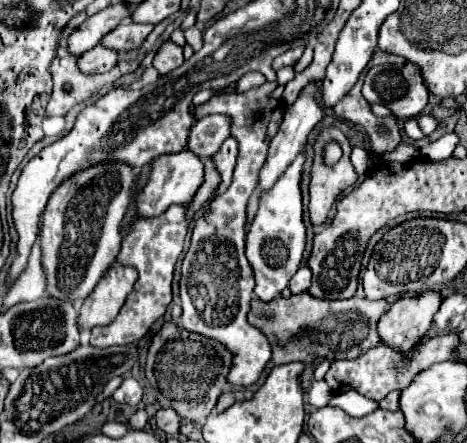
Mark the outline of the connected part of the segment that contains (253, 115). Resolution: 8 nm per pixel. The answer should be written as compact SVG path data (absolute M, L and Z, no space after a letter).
M264 82L248 92L216 96L206 104L194 106L194 118L200 120L210 114L226 114L230 118L230 136L238 142L238 158L234 178L224 194L210 200L208 210L196 220L192 242L182 260L180 300L182 300L182 326L206 338L216 338L234 354L234 364L228 380L238 386L250 386L262 374L272 356L266 338L248 324L246 314L254 292L254 272L244 254L246 244L246 204L258 184L260 168L264 166L268 144L276 136L284 120L284 102L272 98L278 82Z

